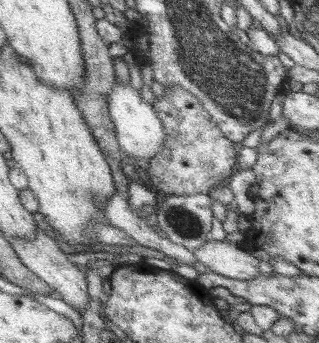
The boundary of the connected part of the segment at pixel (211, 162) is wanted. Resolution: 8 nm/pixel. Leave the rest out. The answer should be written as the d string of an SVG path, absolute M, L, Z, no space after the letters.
M177 85L166 87L162 97L152 104L162 120L166 139L163 150L149 162L145 182L155 191L169 196L208 194L221 186L236 170L239 146L226 139L197 97Z

